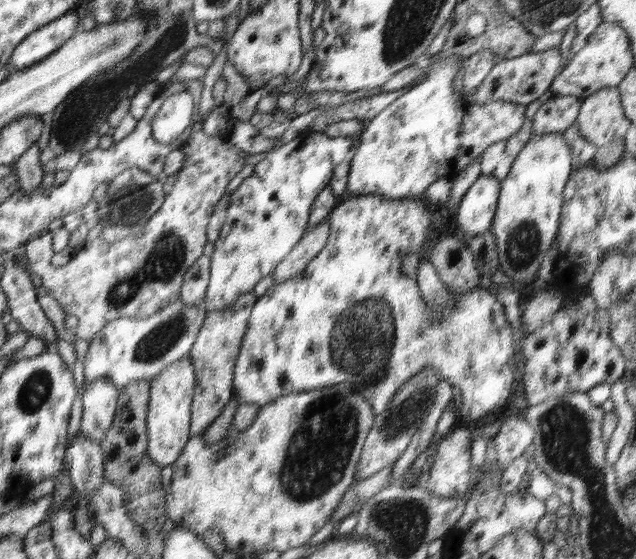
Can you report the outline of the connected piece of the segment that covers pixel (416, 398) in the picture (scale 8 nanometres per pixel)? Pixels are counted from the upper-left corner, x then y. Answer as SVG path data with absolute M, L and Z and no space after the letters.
M426 366L422 371L413 374L398 390L398 393L392 397L387 405L387 410L375 417L372 428L365 438L360 460L356 465L354 483L389 467L401 457L408 446L412 445L413 434L429 415L431 406L435 401L436 385L440 379L432 367Z

